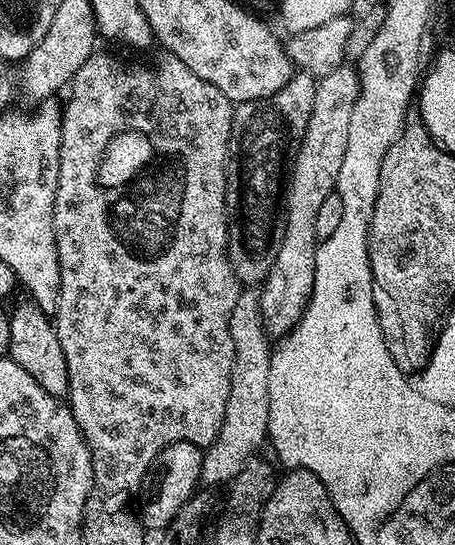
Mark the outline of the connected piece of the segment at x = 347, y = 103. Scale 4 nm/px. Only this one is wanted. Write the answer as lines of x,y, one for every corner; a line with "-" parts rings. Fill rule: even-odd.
343,64
336,68
336,72
328,72
328,76
317,79
317,83
310,123
284,186
282,243
266,281
261,283
258,295
262,326
274,340
285,339
294,325
302,319
306,305
310,302
319,243
316,236
316,215
323,201
329,194
335,193
338,185
340,164
344,164
344,151
348,148
352,108
356,108
360,92
358,71
350,64

